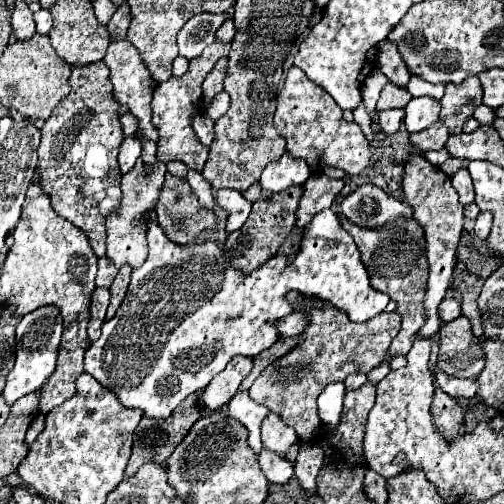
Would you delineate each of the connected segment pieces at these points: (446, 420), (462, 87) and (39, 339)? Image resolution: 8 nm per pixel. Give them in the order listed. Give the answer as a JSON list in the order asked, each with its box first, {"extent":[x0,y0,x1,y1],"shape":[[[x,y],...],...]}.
[{"extent":[431,385,465,443],"shape":[[[435,385],[435,395],[433,395],[433,403],[431,403],[431,417],[433,417],[433,425],[435,425],[437,433],[441,437],[445,437],[449,443],[457,435],[461,435],[461,429],[465,425],[463,411],[457,405],[457,401],[453,397],[449,397],[447,393],[443,393],[441,389],[437,389],[437,385]]]},{"extent":[441,75,483,135],"shape":[[[469,75],[459,85],[447,85],[445,97],[441,99],[441,121],[451,135],[461,133],[463,123],[483,103],[483,89],[475,75]]]},{"extent":[3,307,63,405],"shape":[[[41,307],[37,311],[27,313],[17,325],[17,357],[15,365],[7,375],[7,383],[3,389],[3,399],[7,405],[13,405],[19,397],[27,393],[41,391],[45,381],[53,375],[56,368],[58,347],[63,333],[63,321],[57,307]]]}]

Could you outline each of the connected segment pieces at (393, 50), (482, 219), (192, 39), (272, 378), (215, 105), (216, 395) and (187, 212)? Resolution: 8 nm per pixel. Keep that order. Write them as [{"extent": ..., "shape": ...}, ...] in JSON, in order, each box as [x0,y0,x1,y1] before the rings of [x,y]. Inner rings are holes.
[{"extent":[377,41,411,89],"shape":[[[381,41],[379,43],[379,49],[377,49],[377,63],[379,63],[379,69],[387,75],[387,79],[405,89],[407,87],[407,81],[411,77],[411,73],[405,69],[405,63],[401,61],[401,55],[397,53],[397,47],[391,43],[391,41]]]},{"extent":[473,213,493,239],"shape":[[[479,213],[477,221],[475,221],[475,227],[473,227],[473,231],[475,231],[475,235],[477,235],[479,239],[485,239],[485,237],[489,235],[489,229],[491,229],[491,221],[493,221],[491,213]]]},{"extent":[177,13,227,59],"shape":[[[201,13],[179,31],[177,35],[177,47],[179,55],[185,59],[195,59],[201,55],[201,51],[215,41],[215,31],[225,23],[227,15],[213,15],[213,13]]]},{"extent":[249,301,401,441],"shape":[[[323,301],[321,307],[309,307],[303,313],[307,315],[309,323],[303,329],[299,343],[261,371],[261,375],[249,389],[249,397],[277,413],[289,427],[297,431],[299,439],[309,441],[311,437],[315,437],[321,423],[315,403],[319,393],[329,383],[345,381],[345,377],[351,373],[369,373],[369,369],[381,365],[393,337],[399,331],[401,317],[397,311],[383,311],[371,321],[353,323],[341,309],[333,307],[329,301]]]},{"extent":[207,91,229,121],"shape":[[[221,91],[221,93],[217,93],[217,95],[213,97],[213,101],[209,103],[207,115],[209,115],[213,121],[217,121],[221,115],[227,113],[227,107],[229,107],[229,95],[227,95],[225,91]]]},{"extent":[201,355,253,411],"shape":[[[241,355],[241,357],[235,357],[233,361],[229,361],[229,365],[221,373],[217,373],[217,377],[203,389],[203,393],[201,393],[203,409],[215,411],[215,409],[227,405],[251,369],[253,369],[253,361],[249,357]]]},{"extent":[155,173,217,245],"shape":[[[171,173],[165,175],[165,183],[159,195],[159,203],[155,209],[157,215],[157,223],[161,229],[165,229],[163,233],[177,245],[193,245],[199,237],[203,235],[211,235],[217,231],[217,217],[213,211],[203,209],[195,197],[195,193],[191,191],[187,179],[179,179]]]}]

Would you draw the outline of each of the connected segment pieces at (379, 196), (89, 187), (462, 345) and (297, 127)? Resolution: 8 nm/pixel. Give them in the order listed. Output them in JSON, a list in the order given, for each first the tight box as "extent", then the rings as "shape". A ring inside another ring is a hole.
[{"extent":[341,183,413,229],"shape":[[[371,183],[357,187],[341,201],[341,215],[351,223],[367,229],[383,227],[387,221],[397,217],[411,217],[411,213],[413,209],[409,209],[403,201],[393,199]]]},{"extent":[37,61,123,257],"shape":[[[97,61],[85,67],[71,67],[71,77],[69,77],[71,91],[67,97],[61,99],[61,103],[53,109],[51,117],[45,121],[41,129],[41,143],[39,143],[39,163],[37,163],[37,173],[39,173],[39,185],[41,189],[51,197],[53,209],[69,219],[73,225],[77,225],[91,243],[91,249],[95,251],[97,257],[105,255],[105,213],[117,209],[119,199],[121,199],[121,169],[117,165],[117,155],[119,155],[119,145],[123,141],[123,127],[119,121],[119,103],[113,97],[113,85],[109,81],[109,67],[105,61]]]},{"extent":[439,317,485,377],"shape":[[[457,317],[439,331],[439,369],[451,377],[477,377],[485,365],[481,341],[473,337],[469,321]]]},{"extent":[275,67,373,175],"shape":[[[291,67],[283,89],[277,95],[275,129],[287,141],[287,153],[295,159],[303,159],[311,175],[323,171],[325,167],[343,169],[349,175],[359,175],[371,161],[373,145],[363,135],[355,121],[345,121],[341,107],[333,97],[315,85],[299,67]]]}]

